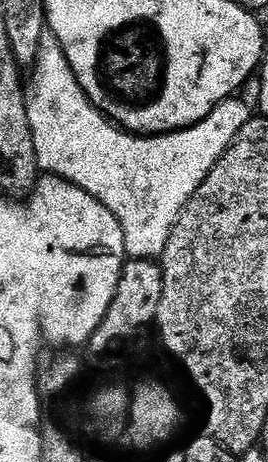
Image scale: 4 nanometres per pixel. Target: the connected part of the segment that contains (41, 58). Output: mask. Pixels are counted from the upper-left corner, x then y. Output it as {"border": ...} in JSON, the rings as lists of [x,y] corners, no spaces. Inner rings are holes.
{"border":[[[47,32],[42,37],[38,49],[38,60],[32,67],[34,83],[29,83],[26,111],[30,121],[32,140],[36,148],[39,171],[57,178],[64,178],[80,189],[96,196],[120,220],[124,232],[126,253],[131,259],[157,259],[168,244],[168,236],[182,214],[182,209],[192,200],[192,196],[204,184],[212,168],[224,156],[224,152],[234,143],[234,138],[248,124],[252,111],[242,96],[226,98],[204,120],[187,130],[173,130],[170,134],[131,134],[110,121],[101,110],[97,110],[90,97],[80,88],[56,36]]]}

